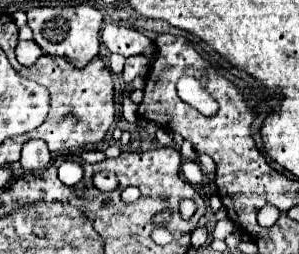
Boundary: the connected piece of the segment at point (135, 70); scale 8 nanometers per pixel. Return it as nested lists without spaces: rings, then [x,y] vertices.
[[[129,56],[125,62],[125,70],[123,70],[124,92],[128,90],[128,84],[137,78],[143,76],[149,70],[149,58],[147,56]]]

